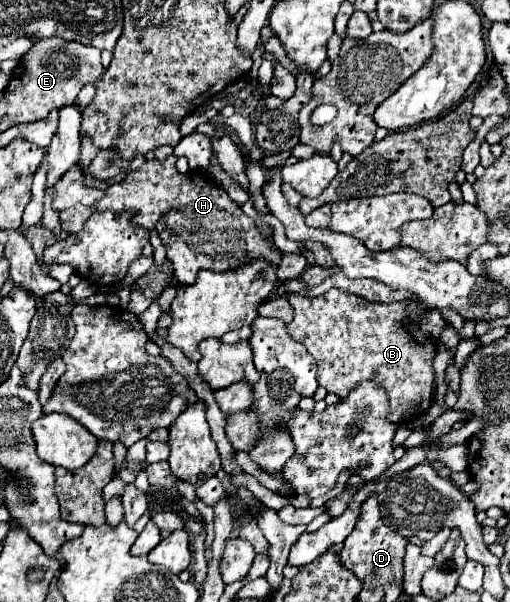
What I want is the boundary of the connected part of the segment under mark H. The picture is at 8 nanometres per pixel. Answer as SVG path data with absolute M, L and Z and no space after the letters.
M175 155L167 157L165 161L145 161L139 169L131 171L125 181L109 185L107 197L99 201L95 209L73 205L71 209L61 211L61 229L67 233L79 233L79 229L83 229L83 221L93 211L137 209L139 213L133 217L133 221L161 233L167 247L167 259L173 263L175 277L181 285L195 283L201 269L221 273L245 267L255 259L265 259L277 267L281 253L273 247L271 239L265 239L255 221L249 219L219 185L209 181L205 173L181 175L175 167L175 161Z

